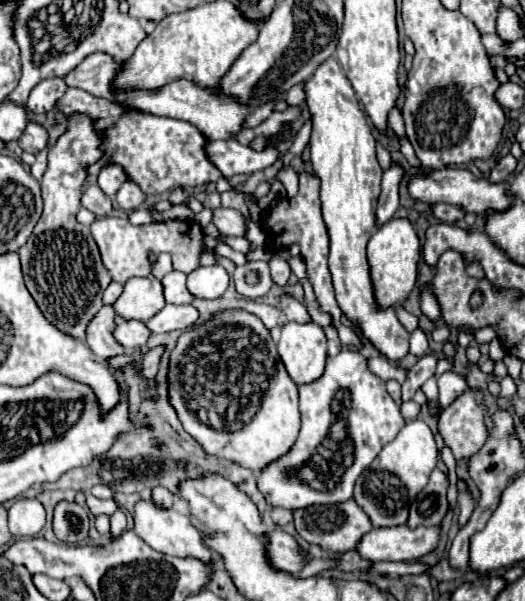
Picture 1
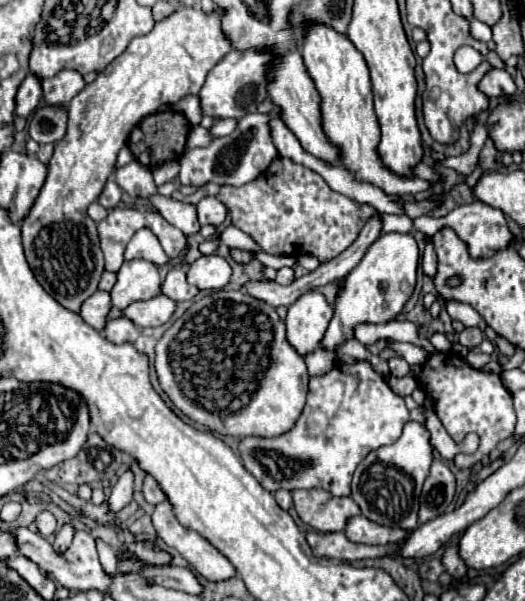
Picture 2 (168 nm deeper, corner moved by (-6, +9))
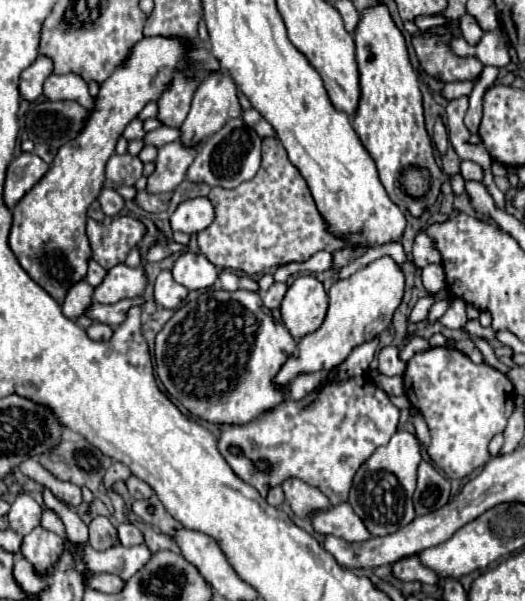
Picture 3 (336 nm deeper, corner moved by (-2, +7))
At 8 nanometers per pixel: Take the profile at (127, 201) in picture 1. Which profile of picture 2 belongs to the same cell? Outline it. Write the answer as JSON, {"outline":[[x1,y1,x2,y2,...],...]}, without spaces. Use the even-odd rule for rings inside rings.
{"outline":[[132,160,126,166,116,168,114,176,116,176,116,184,124,192,128,192,132,198,138,198,138,196,148,198,148,196,156,194,156,184,152,180,150,170,144,164,140,164,138,160]]}

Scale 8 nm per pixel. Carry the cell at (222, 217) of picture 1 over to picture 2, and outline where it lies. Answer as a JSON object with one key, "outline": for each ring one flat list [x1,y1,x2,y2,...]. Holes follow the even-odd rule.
{"outline":[[206,196,196,204,196,214,202,226,204,224,220,226,226,220,226,206,216,196]]}

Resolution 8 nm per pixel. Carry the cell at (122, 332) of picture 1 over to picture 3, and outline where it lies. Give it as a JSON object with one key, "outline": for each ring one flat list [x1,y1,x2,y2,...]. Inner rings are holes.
{"outline":[[94,322,86,332,92,340,110,340,112,334,114,334,114,330,108,324,102,324,102,322]]}

